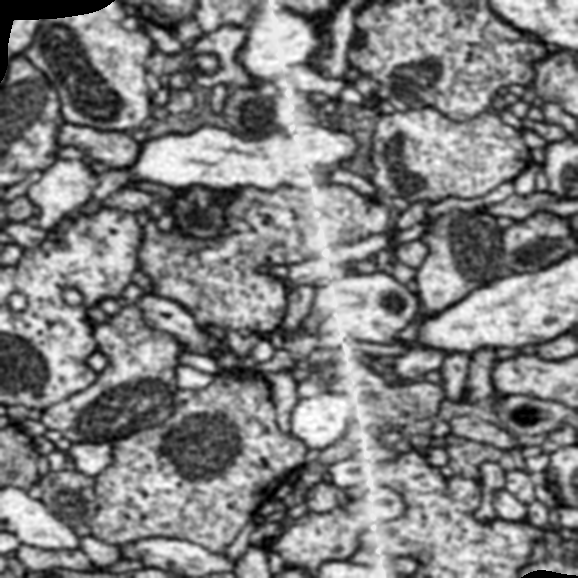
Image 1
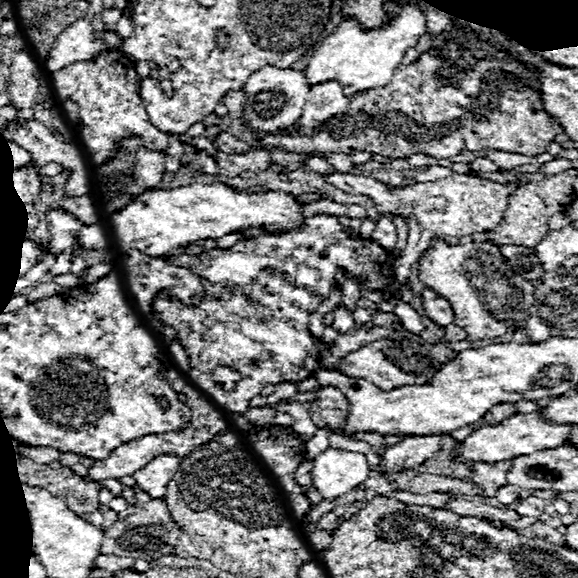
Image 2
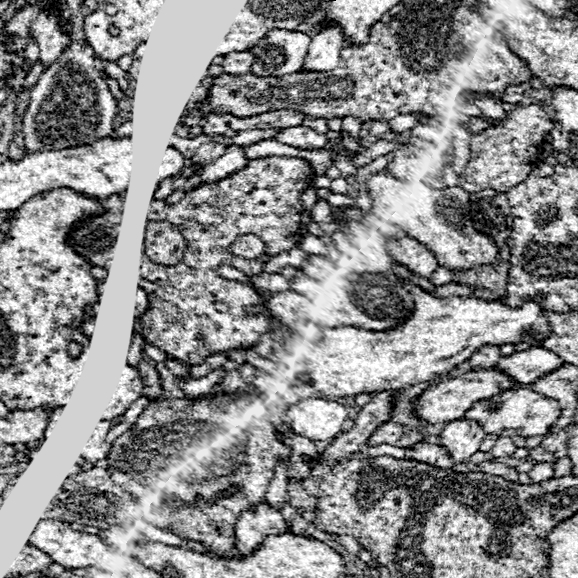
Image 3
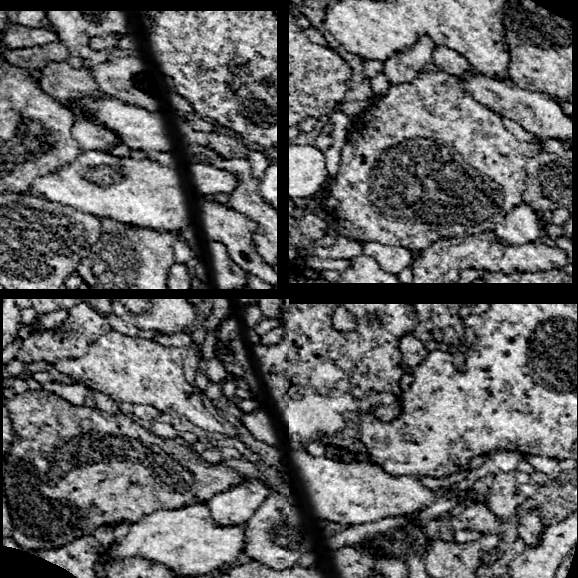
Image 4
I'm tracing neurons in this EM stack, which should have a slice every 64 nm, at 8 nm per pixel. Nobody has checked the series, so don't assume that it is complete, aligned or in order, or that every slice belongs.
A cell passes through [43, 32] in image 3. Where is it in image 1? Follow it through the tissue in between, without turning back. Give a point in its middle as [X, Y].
[98, 68]

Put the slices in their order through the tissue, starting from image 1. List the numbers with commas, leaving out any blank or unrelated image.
1, 4, 2, 3

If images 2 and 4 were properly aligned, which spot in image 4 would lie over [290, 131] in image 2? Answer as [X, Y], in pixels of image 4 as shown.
[272, 499]

